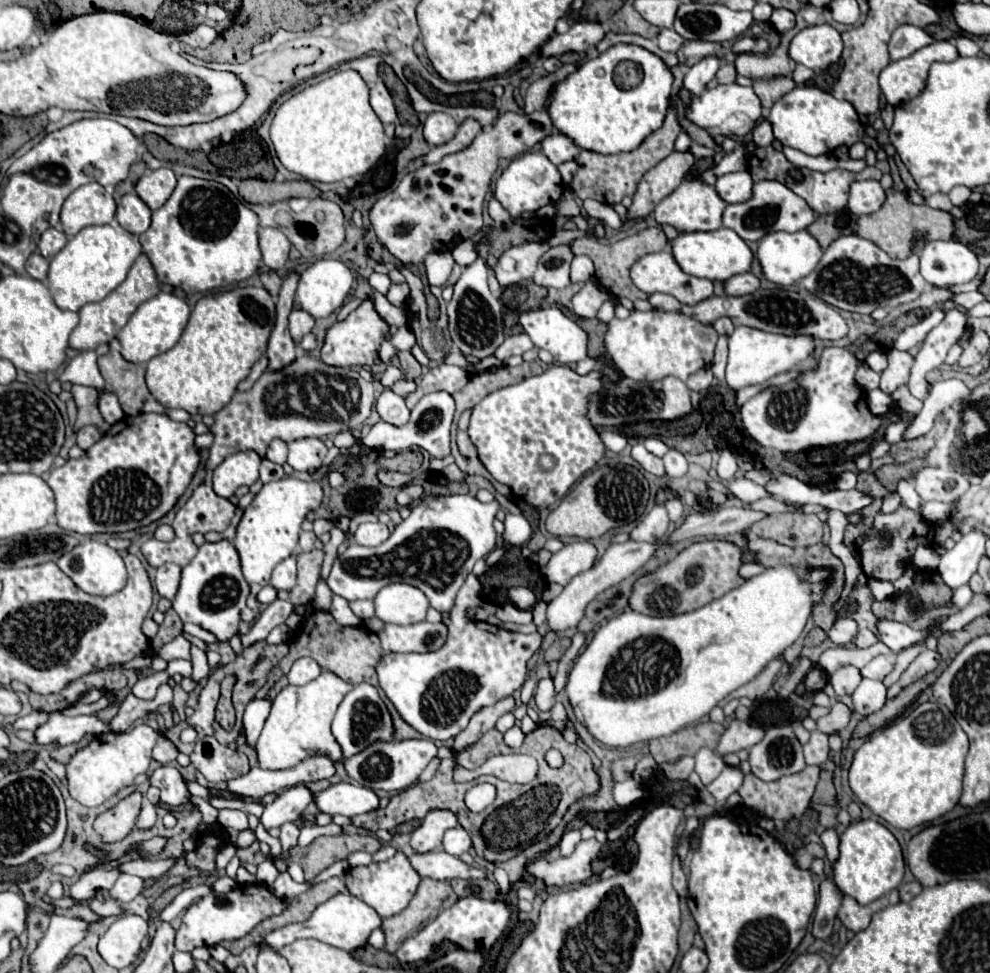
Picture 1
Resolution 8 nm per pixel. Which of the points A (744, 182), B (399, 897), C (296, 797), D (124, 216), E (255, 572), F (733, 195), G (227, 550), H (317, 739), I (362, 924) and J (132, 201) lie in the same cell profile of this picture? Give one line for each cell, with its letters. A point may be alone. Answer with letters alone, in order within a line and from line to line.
A F
B
C
D J
E
G
H
I

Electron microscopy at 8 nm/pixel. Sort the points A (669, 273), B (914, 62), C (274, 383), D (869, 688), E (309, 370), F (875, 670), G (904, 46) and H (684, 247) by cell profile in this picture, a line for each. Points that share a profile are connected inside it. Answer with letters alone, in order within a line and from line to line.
A
B
C E
D
F
G
H

